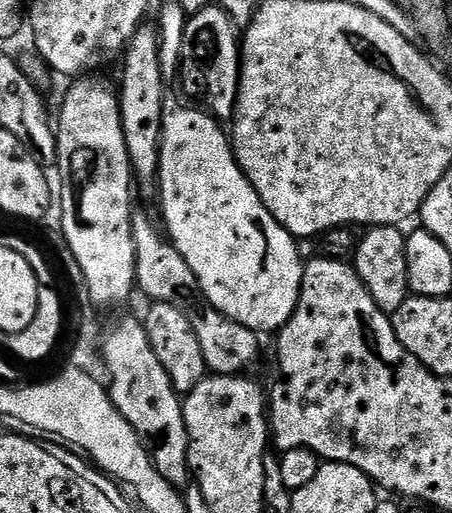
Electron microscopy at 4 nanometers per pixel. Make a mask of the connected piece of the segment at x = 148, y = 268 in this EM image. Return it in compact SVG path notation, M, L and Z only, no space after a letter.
M141 211L133 214L133 242L135 243L135 259L137 260L138 290L142 289L153 303L174 305L183 315L187 315L187 323L195 331L205 352L205 364L217 375L241 375L257 357L258 334L243 327L238 321L225 317L213 305L205 300L205 293L197 276L183 259L183 255L163 236L162 230L153 226L153 221Z

